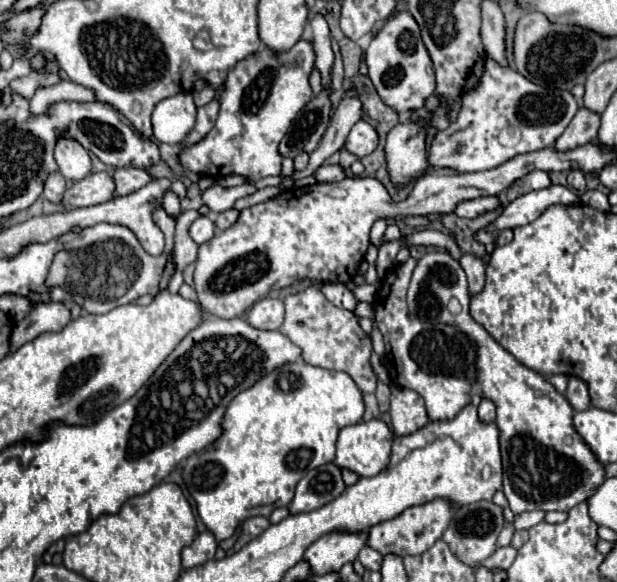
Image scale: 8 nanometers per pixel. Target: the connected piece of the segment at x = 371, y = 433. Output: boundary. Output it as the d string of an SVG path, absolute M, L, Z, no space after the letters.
M382 420L358 422L340 430L334 464L356 472L362 478L376 476L388 466L392 432Z

